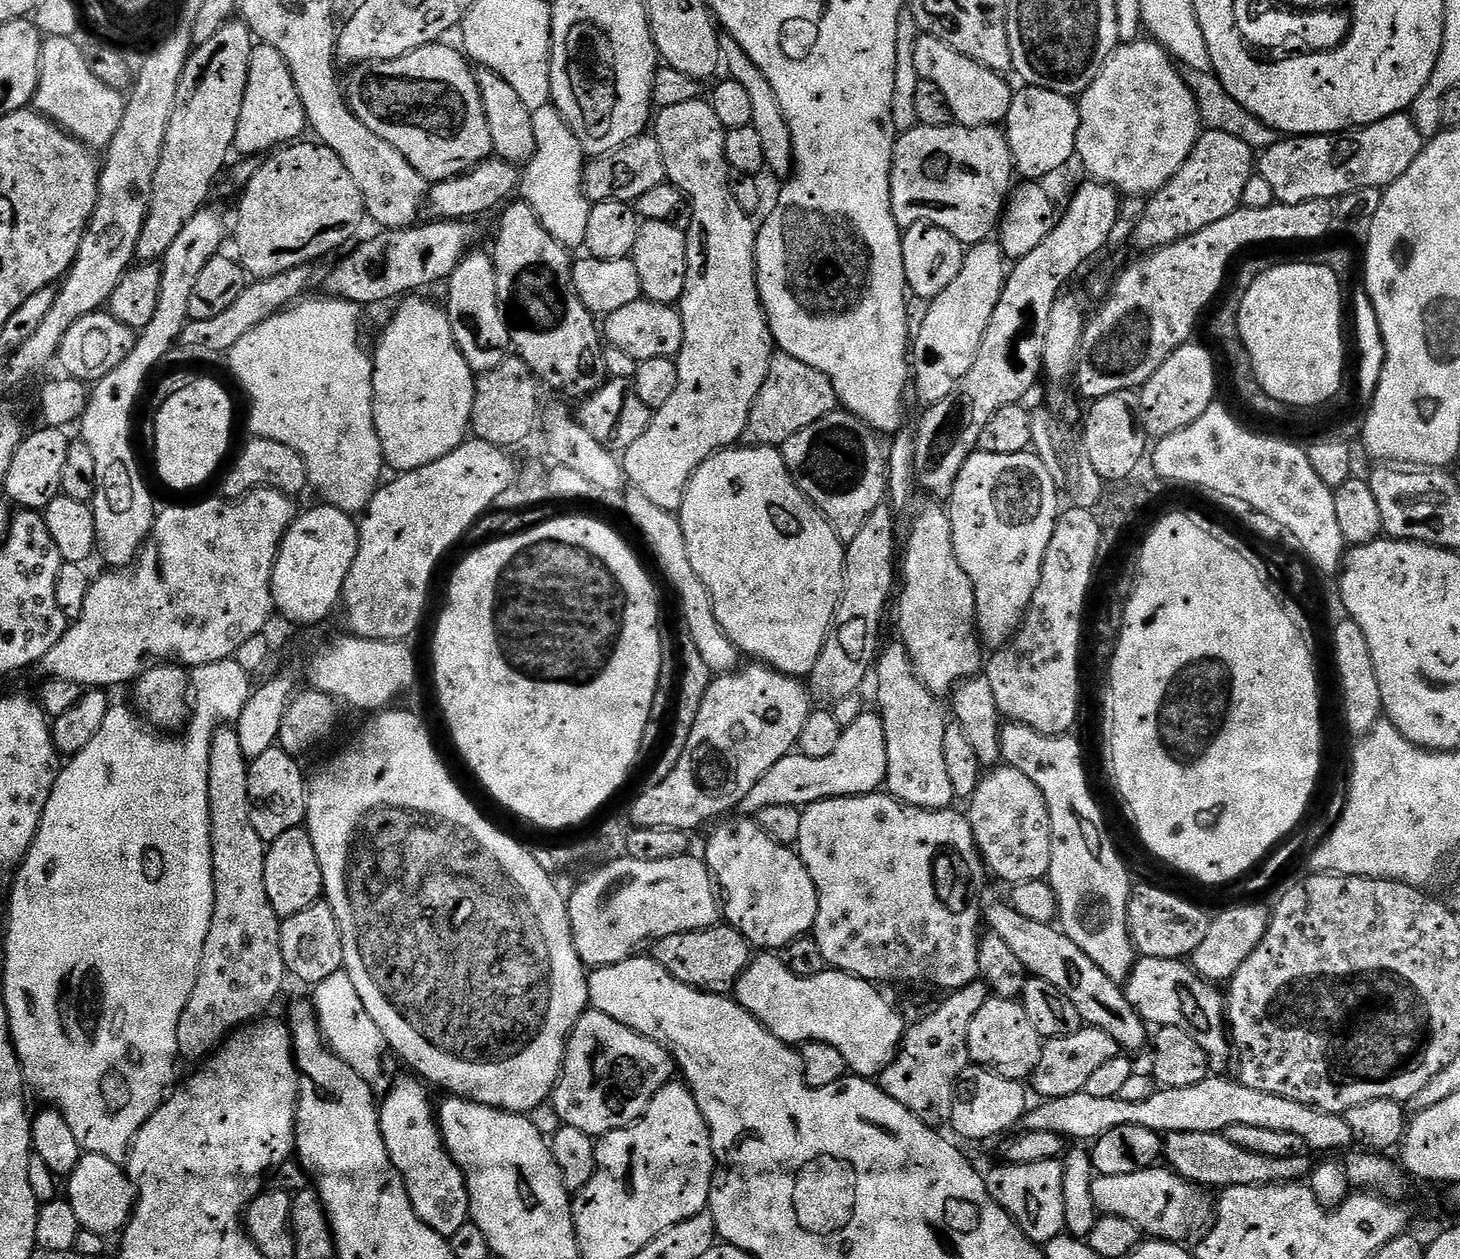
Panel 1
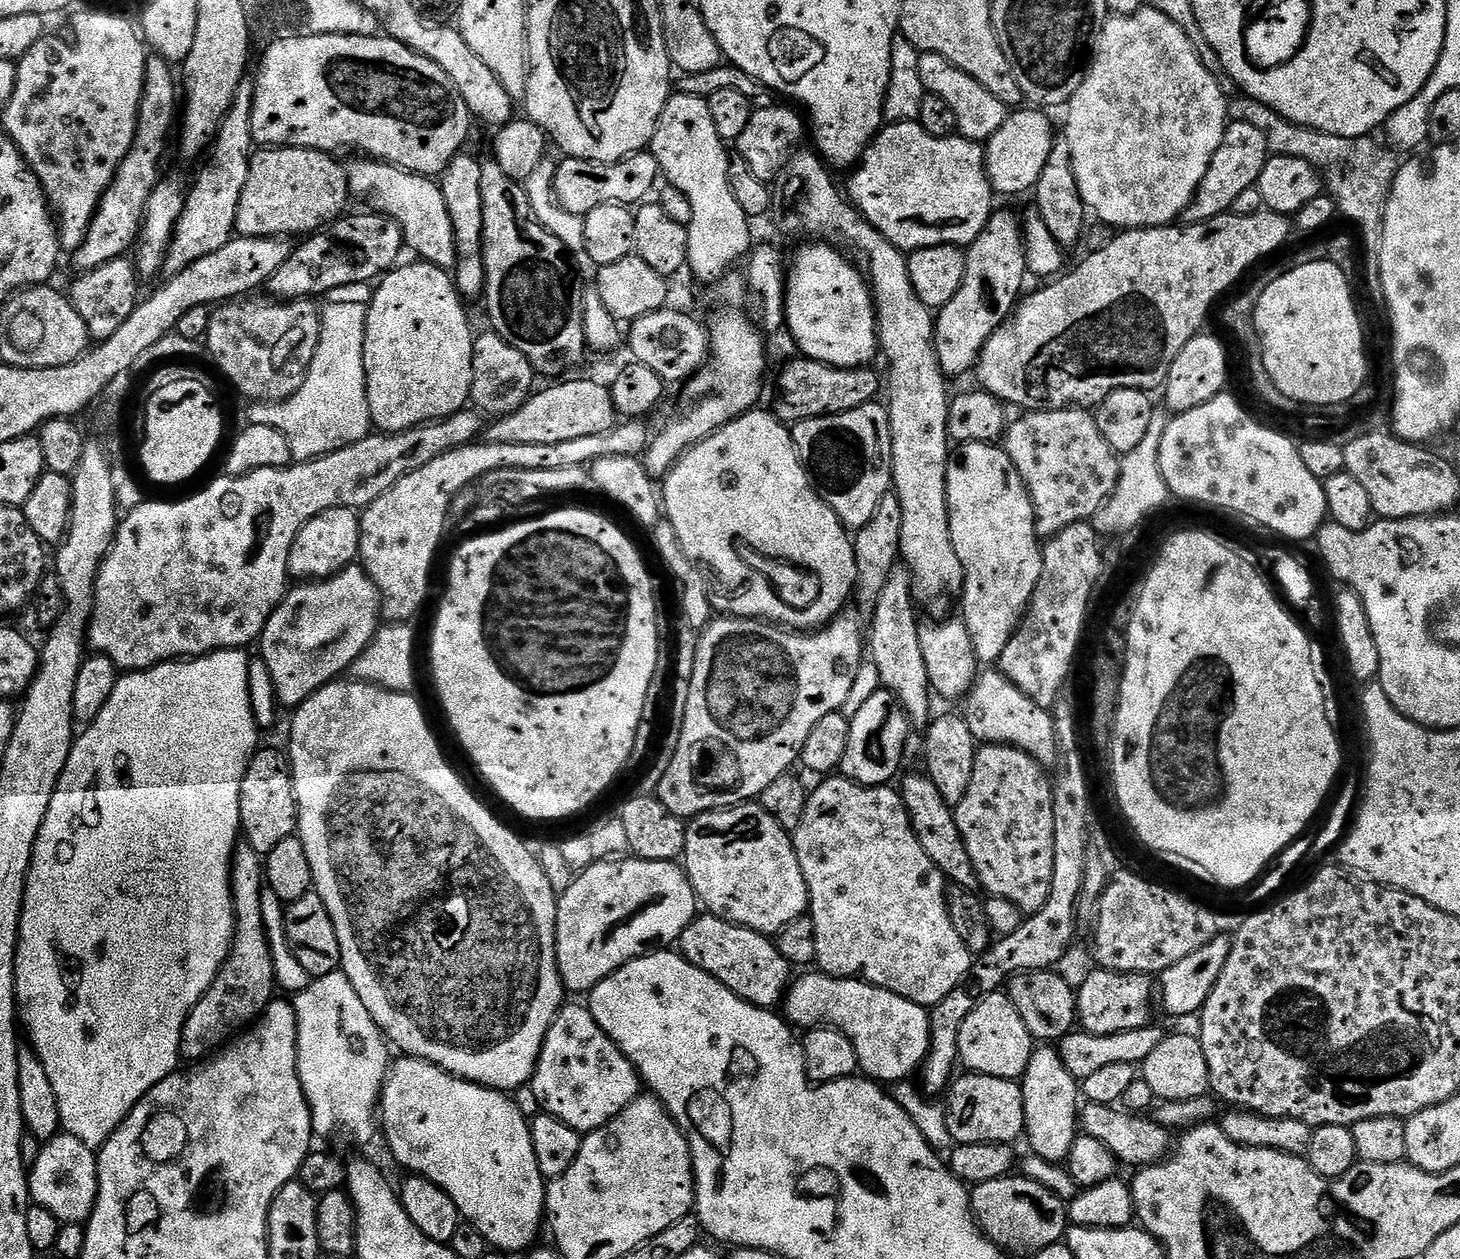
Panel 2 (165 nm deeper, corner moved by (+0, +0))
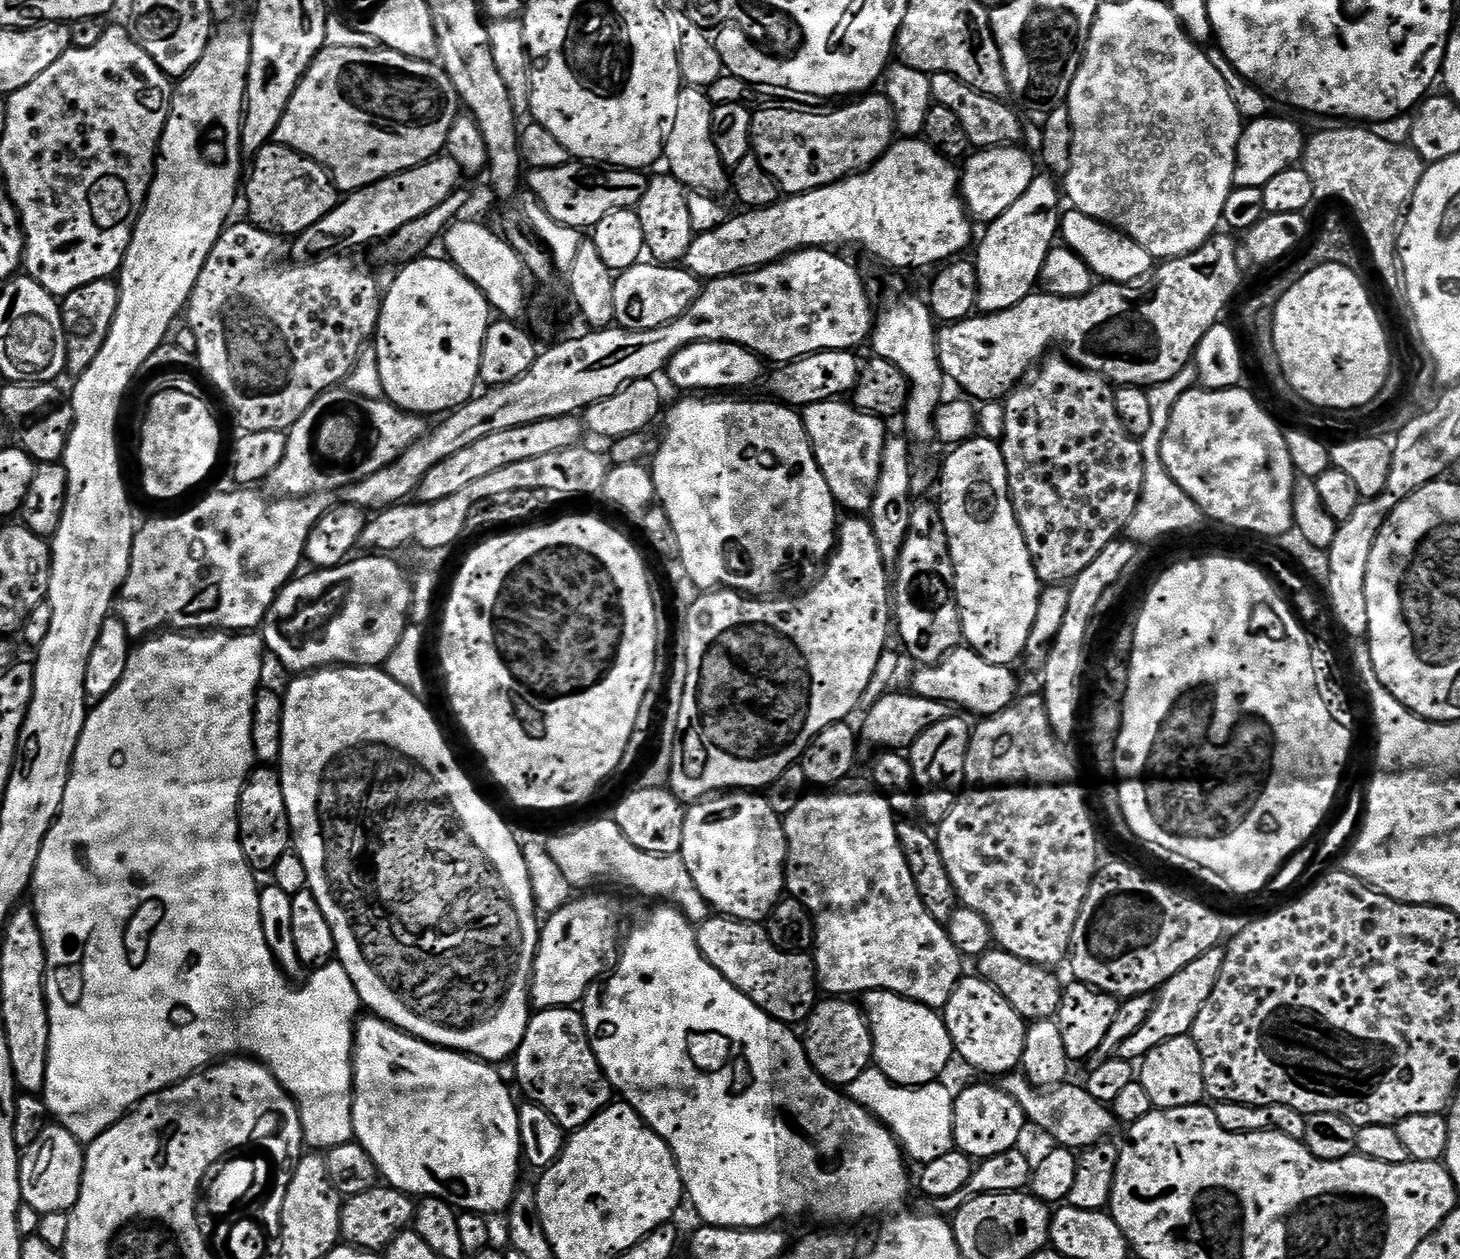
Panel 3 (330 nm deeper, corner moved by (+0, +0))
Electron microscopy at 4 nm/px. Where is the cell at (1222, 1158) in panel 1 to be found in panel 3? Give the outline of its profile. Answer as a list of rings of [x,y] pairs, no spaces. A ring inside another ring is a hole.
[[[1017,1070],[999,1077],[998,1087],[1022,1106],[1024,1119],[1031,1127],[1033,1124],[1041,1128],[1059,1147],[1083,1150],[1109,1139],[1111,1132],[1118,1128],[1118,1121],[1109,1105],[1098,1102],[1098,1098],[1090,1098],[1083,1083],[1072,1083],[1037,1086],[1028,1081],[1023,1071]]]

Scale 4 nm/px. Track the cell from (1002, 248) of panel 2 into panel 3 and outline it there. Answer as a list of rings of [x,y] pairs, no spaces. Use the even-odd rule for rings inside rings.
[[[1038,174],[1030,182],[1026,194],[1006,210],[997,220],[991,221],[984,237],[975,245],[974,263],[978,274],[977,309],[981,313],[1010,310],[1022,298],[1031,296],[1041,283],[1041,272],[1047,255],[1057,243],[1062,215],[1062,188],[1052,174]]]

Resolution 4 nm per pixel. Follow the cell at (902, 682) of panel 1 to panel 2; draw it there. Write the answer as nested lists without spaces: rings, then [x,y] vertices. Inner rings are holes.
[[[897,566],[890,574],[886,586],[882,588],[880,603],[872,615],[872,632],[870,628],[870,662],[878,666],[881,685],[896,695],[903,706],[909,721],[920,730],[927,729],[933,719],[933,690],[928,685],[926,658],[922,658],[920,641],[921,621],[916,620],[917,605],[912,595],[912,574],[907,567]]]

